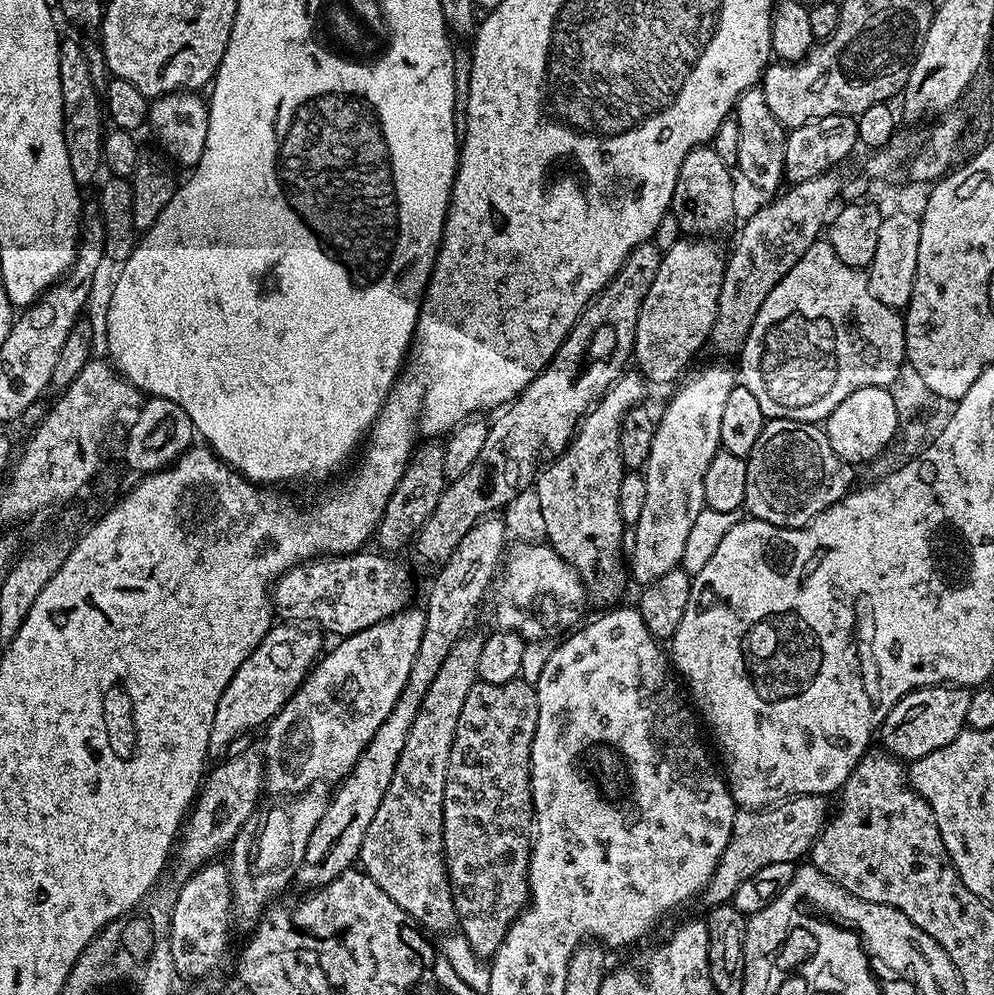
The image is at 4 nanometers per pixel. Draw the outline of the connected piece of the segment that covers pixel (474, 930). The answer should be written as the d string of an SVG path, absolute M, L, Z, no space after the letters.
M523 678L510 682L491 684L480 680L466 694L466 702L462 702L462 714L458 718L458 726L454 734L454 742L450 750L450 762L446 770L446 790L444 791L444 864L448 867L448 881L452 884L452 897L456 907L456 919L459 931L470 942L476 956L491 958L496 955L500 943L506 938L508 928L517 916L528 907L528 863L532 853L530 829L534 824L532 814L532 763L530 750L534 742L534 730L538 722L538 698L535 687Z

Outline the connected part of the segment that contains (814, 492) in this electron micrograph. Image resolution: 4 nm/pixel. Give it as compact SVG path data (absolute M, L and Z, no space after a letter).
M768 418L762 426L762 434L758 434L758 442L754 442L754 450L750 450L746 457L746 494L743 507L748 508L749 517L765 520L779 528L803 528L820 512L834 506L843 496L853 491L852 472L853 465L834 454L834 446L830 446L830 438L819 423Z

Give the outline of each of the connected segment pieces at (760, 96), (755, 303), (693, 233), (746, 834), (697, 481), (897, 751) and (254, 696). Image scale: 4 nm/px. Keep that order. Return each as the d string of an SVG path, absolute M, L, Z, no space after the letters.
M763 87L751 88L740 95L734 109L734 117L741 128L738 141L738 172L740 170L758 191L775 193L781 187L779 184L785 183L786 180L784 155L788 138L784 125L778 122L778 118L774 118L774 114L770 114L770 106L766 106Z
M825 174L815 176L801 184L792 184L789 192L781 191L769 202L765 208L760 208L744 224L744 229L740 232L740 237L736 240L732 252L727 253L724 266L724 277L722 278L722 290L718 294L718 310L716 311L716 321L712 327L710 337L710 348L716 352L721 352L724 356L735 357L744 348L746 338L750 334L750 326L754 326L754 318L758 310L762 310L762 302L766 302L766 294L786 278L788 271L810 250L810 246L821 239L826 228L826 221L829 219L828 203L838 196L838 180L835 175Z
M701 146L686 154L678 182L674 186L670 209L670 215L678 218L681 233L692 238L712 238L717 235L715 232L724 232L731 226L732 219L736 216L736 184L732 181L732 173L734 176L733 169L722 162L712 146Z
M801 794L759 810L737 811L730 842L718 862L716 873L702 893L706 905L729 903L734 890L738 890L746 878L762 870L762 866L771 866L774 862L803 861L830 819L828 800L829 797L824 794Z
M720 364L694 372L679 385L681 388L673 394L664 413L659 413L654 442L650 442L650 458L642 469L646 482L646 503L642 505L642 514L638 514L633 531L636 533L630 536L630 576L640 586L681 567L686 537L706 506L706 470L710 462L714 462L714 454L721 451L722 413L730 390L737 386L737 373Z
M936 684L932 688L919 688L906 694L892 708L887 709L884 725L880 727L878 740L881 740L883 751L899 758L904 762L911 762L930 754L934 750L942 750L946 742L954 742L958 734L965 731L966 713L970 711L972 692L964 686L949 686Z
M296 622L277 623L266 634L266 638L262 638L250 658L238 666L234 678L230 678L226 690L222 690L218 698L218 710L214 710L214 726L210 726L208 743L209 757L223 757L229 751L232 741L239 736L251 733L251 728L263 729L300 689L321 655L321 633L311 632L308 628L311 627Z

